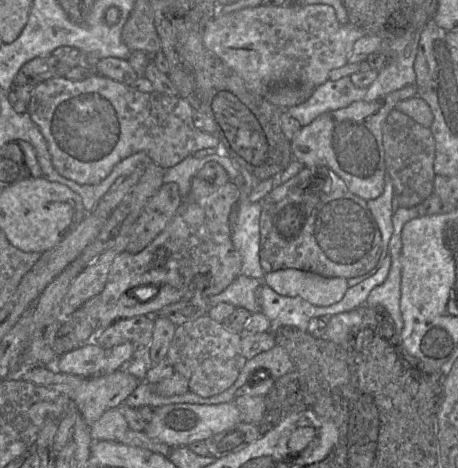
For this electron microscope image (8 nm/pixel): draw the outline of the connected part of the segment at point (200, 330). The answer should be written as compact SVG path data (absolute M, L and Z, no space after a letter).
M204 315L176 327L167 358L174 370L186 378L190 391L201 397L215 396L235 382L247 361L241 351L241 335Z

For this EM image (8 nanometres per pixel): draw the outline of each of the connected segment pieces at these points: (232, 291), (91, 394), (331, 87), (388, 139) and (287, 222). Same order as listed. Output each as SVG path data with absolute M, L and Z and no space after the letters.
M238 276L221 293L204 298L208 308L213 307L214 303L225 302L235 307L243 307L251 313L261 312L258 303L258 289L263 280L253 277Z
M35 366L21 374L20 379L65 392L90 427L107 410L119 408L141 382L124 368L110 374L78 376L59 372L53 366Z
M349 76L337 81L328 79L316 87L306 102L284 110L303 127L325 112L345 108L353 102L363 100L366 93L367 88L356 87Z
M393 109L383 126L383 148L386 171L389 173L399 207L412 208L433 193L435 179L435 140L429 127L424 127L406 114Z
M330 172L333 189L323 190L320 182L322 200L318 203L314 186L291 185L291 180L278 183L262 200L260 215L260 264L263 270L273 272L294 268L316 273L323 277L342 277L350 279L372 270L382 253L382 237L379 226L367 206L367 201L351 193L345 182L334 172Z

